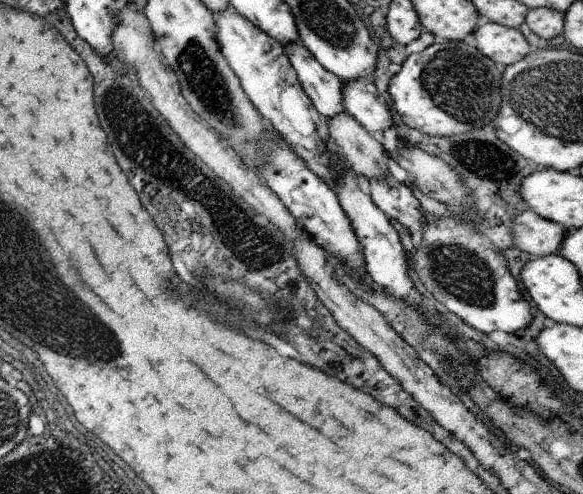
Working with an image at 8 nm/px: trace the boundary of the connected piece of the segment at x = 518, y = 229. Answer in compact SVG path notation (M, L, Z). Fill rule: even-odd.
M531 209L522 212L513 220L513 242L519 250L533 258L559 252L563 244L565 228L539 216Z

